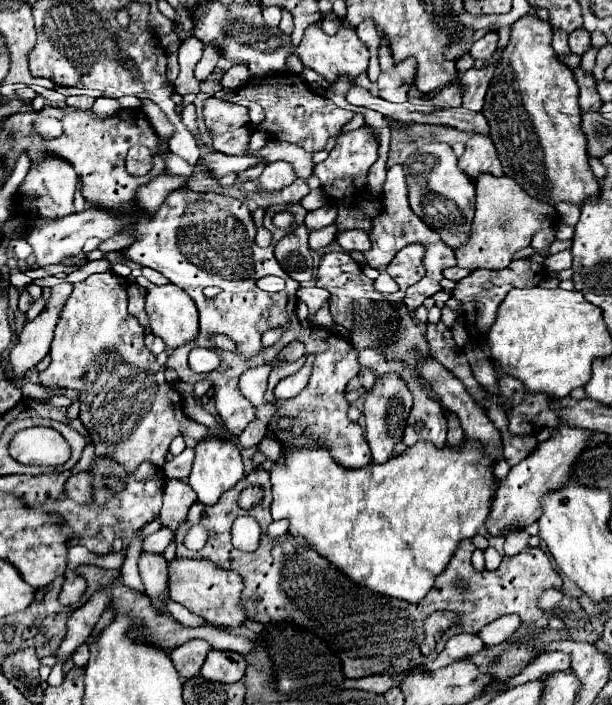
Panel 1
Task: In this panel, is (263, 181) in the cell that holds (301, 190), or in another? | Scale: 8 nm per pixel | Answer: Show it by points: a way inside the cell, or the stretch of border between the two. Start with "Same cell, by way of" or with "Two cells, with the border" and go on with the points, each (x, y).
Two cells, with the border (280, 193), (280, 190), (290, 186), (297, 177)

